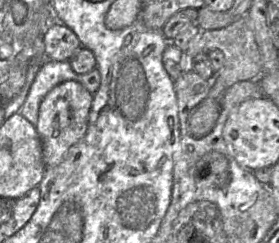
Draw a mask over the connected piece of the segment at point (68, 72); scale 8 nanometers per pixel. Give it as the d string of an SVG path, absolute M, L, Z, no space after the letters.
M48 60L39 69L18 113L36 126L42 100L55 86L65 81L79 82L79 74L72 69L69 61Z

